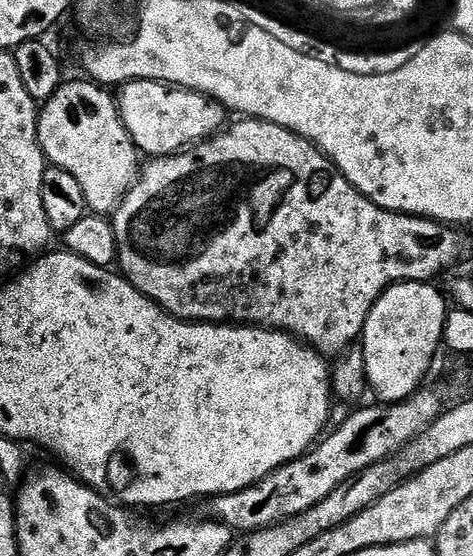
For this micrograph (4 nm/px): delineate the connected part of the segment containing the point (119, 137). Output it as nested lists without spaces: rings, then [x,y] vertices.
[[[67,79],[56,94],[41,105],[38,141],[53,167],[68,170],[68,174],[80,182],[87,209],[94,214],[110,214],[138,181],[140,153],[118,113],[117,99],[110,97],[105,87],[81,79]]]

